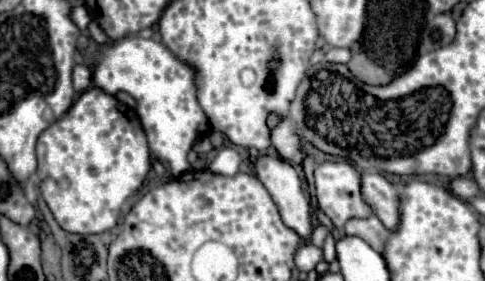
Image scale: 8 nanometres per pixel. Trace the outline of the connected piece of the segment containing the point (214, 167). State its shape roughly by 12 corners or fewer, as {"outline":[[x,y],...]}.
{"outline":[[237,150],[217,152],[209,170],[221,176],[239,172]]}

